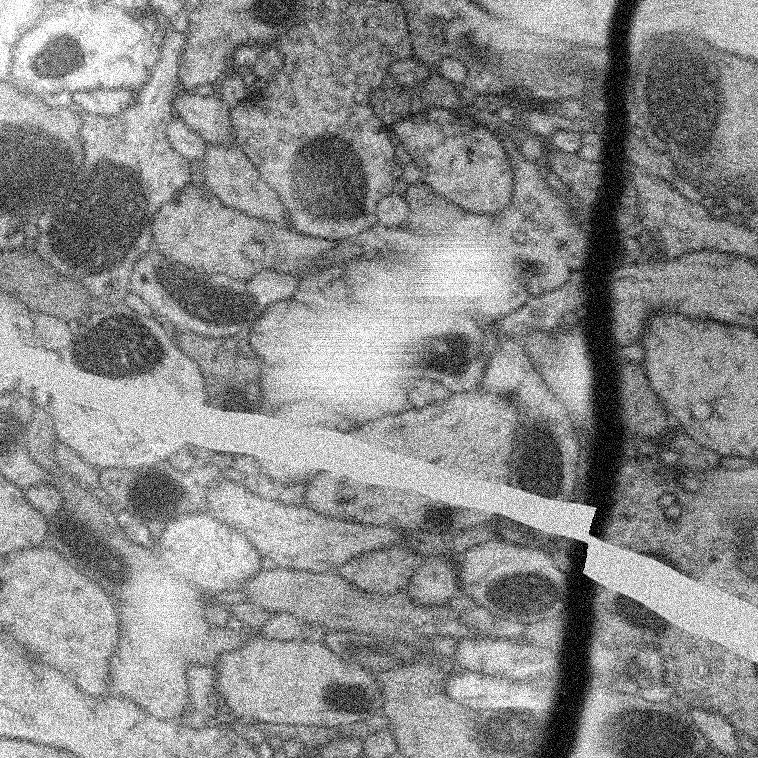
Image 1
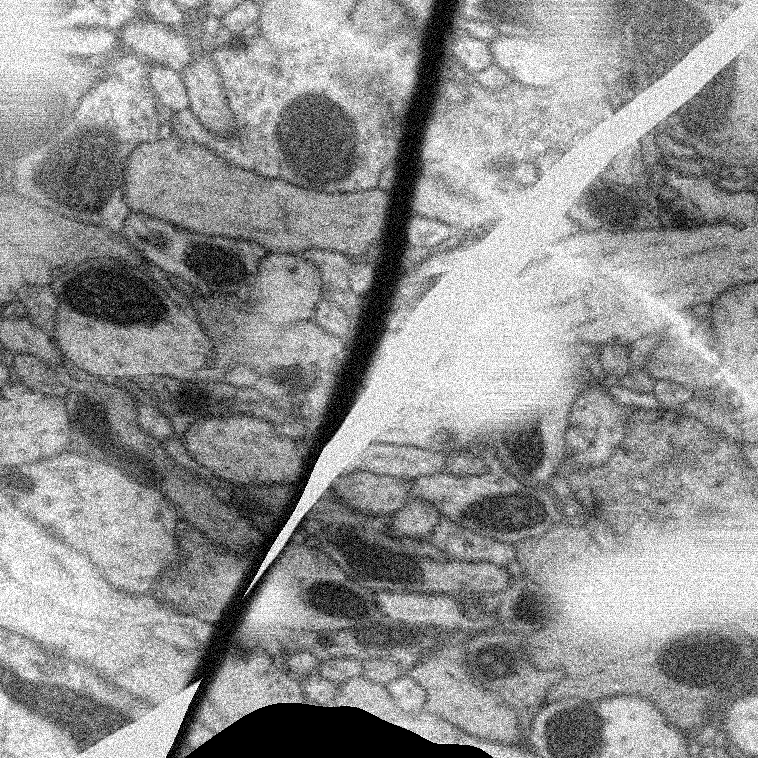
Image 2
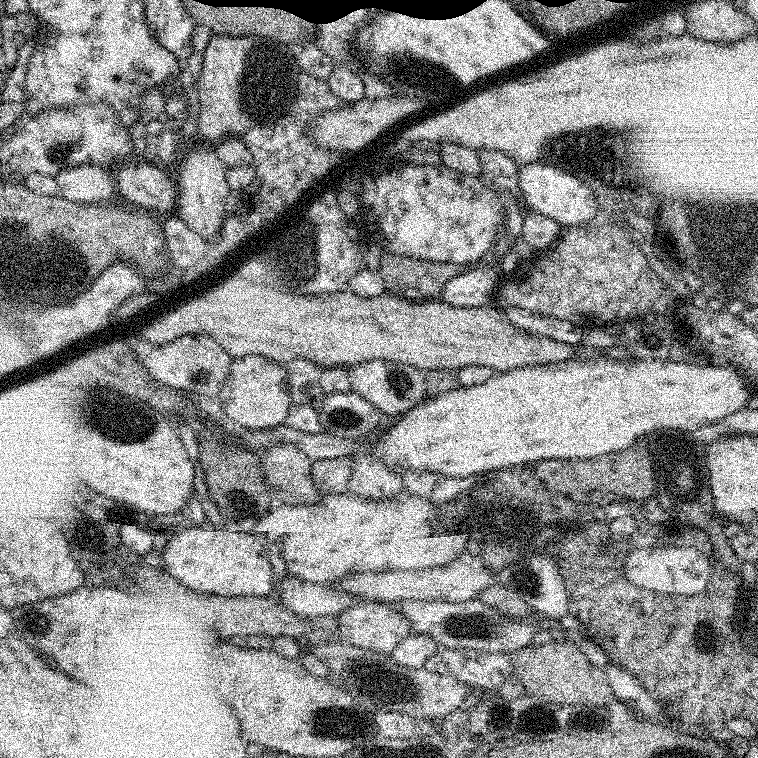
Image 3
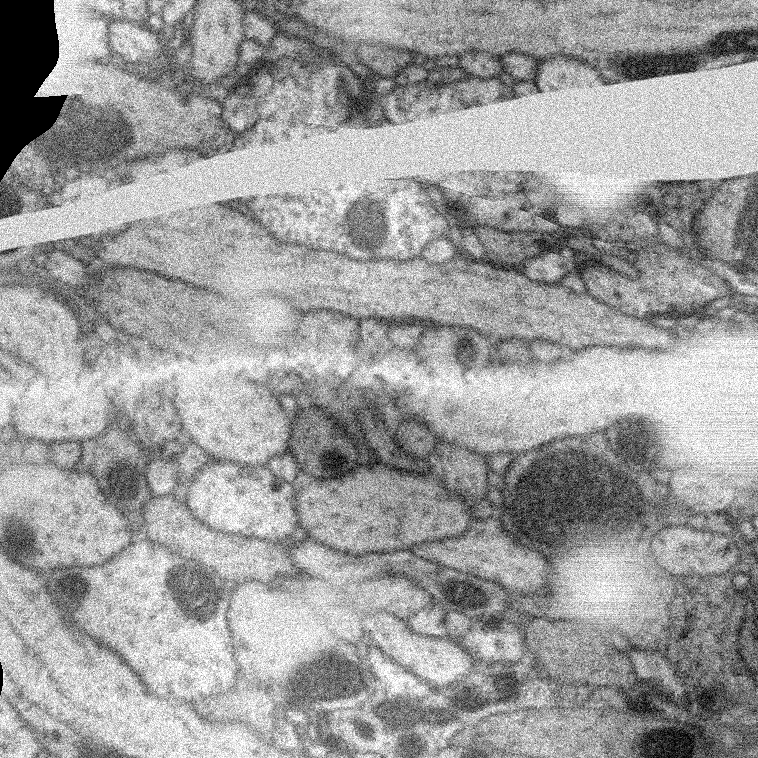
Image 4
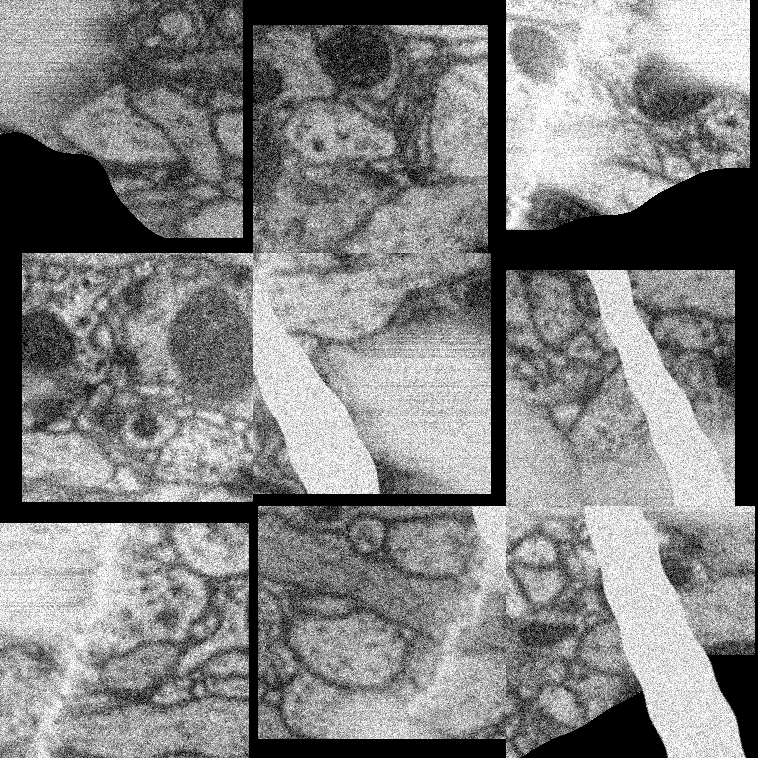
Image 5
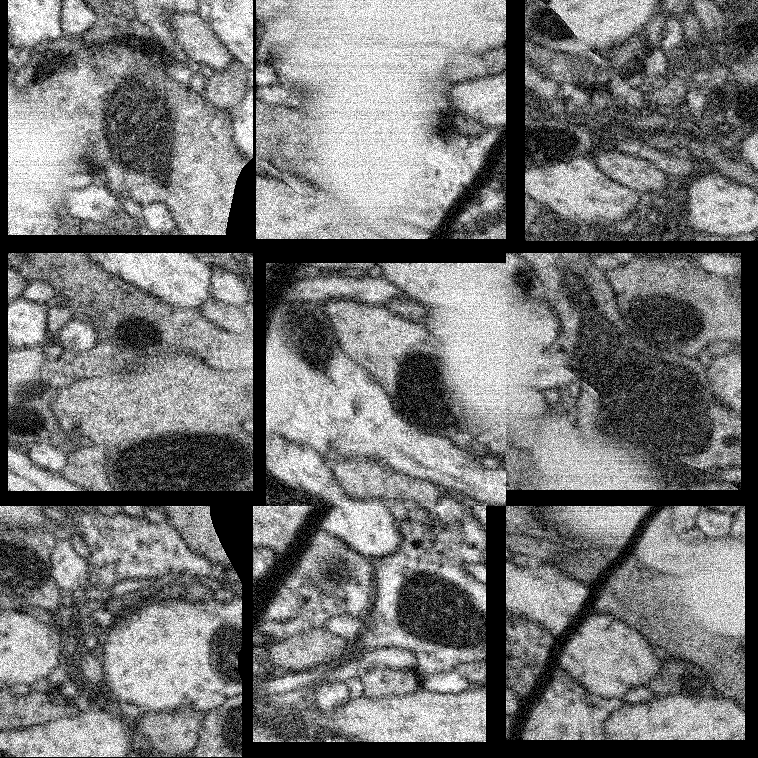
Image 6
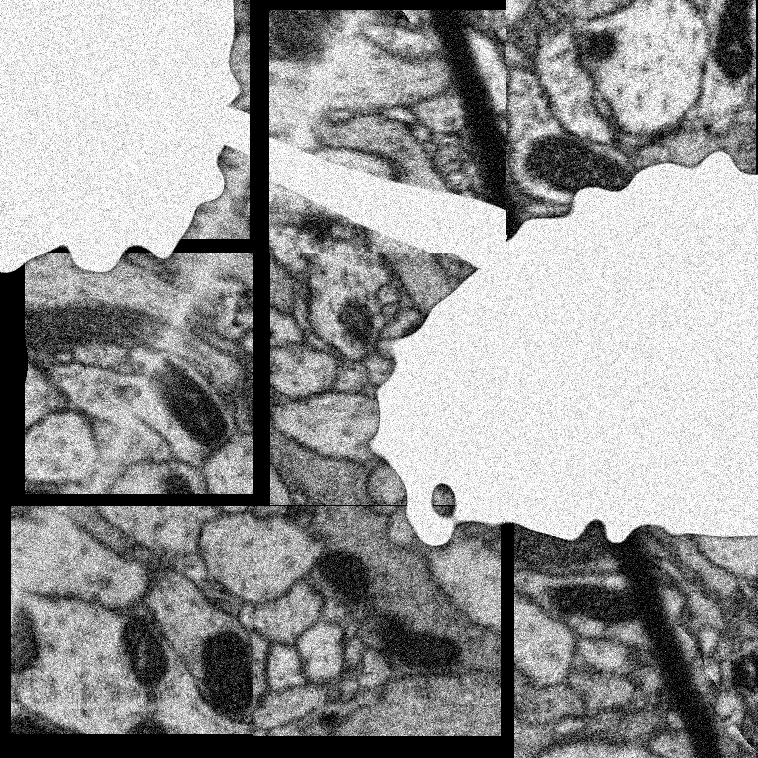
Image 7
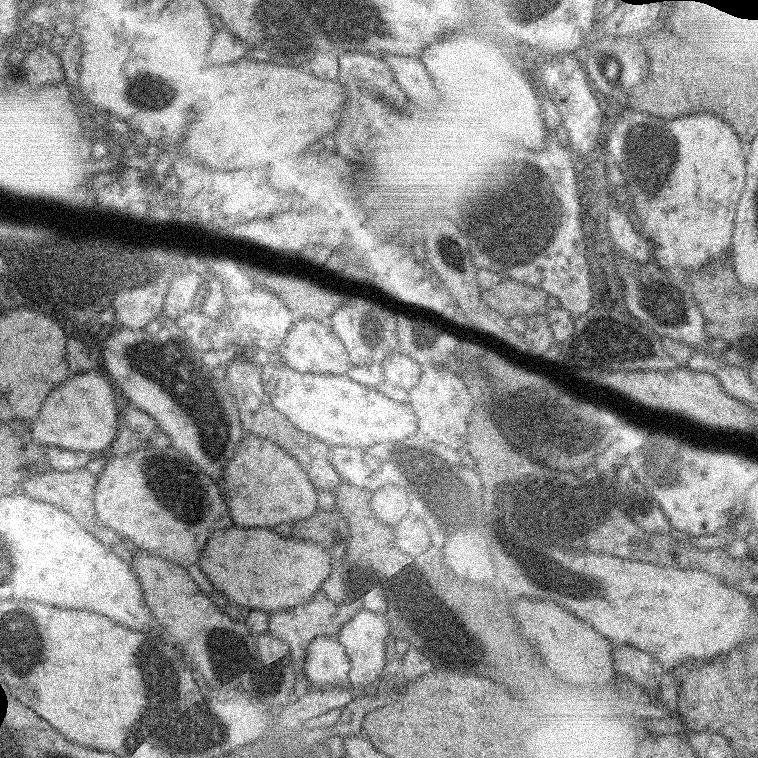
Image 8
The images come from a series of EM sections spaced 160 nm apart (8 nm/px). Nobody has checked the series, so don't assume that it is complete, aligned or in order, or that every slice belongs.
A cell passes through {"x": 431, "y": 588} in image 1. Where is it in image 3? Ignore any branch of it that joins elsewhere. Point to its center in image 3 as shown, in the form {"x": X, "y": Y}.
{"x": 420, "y": 647}

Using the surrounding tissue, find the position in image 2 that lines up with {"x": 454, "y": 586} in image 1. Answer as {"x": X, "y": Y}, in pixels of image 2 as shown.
{"x": 456, "y": 504}

